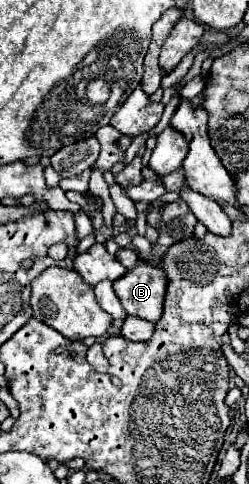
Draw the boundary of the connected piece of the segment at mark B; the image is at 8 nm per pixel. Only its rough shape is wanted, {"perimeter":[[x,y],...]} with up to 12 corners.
{"perimeter":[[137,262],[113,282],[127,314],[157,322],[167,278]]}

